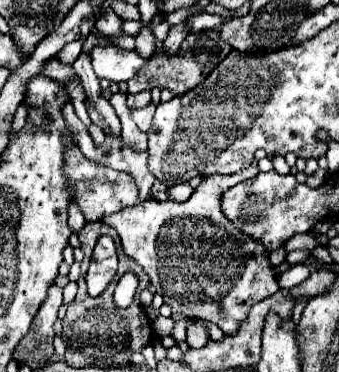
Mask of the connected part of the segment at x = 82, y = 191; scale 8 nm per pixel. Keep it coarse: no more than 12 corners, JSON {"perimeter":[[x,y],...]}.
{"perimeter":[[68,151],[68,179],[86,221],[140,203],[128,173]]}

